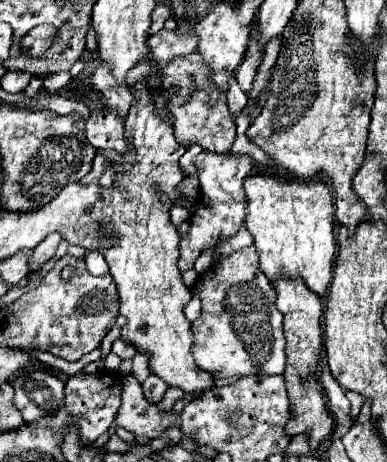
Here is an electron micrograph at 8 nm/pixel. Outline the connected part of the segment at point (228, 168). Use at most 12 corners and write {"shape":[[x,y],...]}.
{"shape":[[201,151],[179,271],[243,227],[251,157]]}

